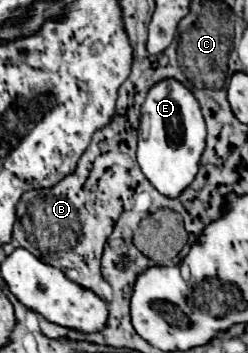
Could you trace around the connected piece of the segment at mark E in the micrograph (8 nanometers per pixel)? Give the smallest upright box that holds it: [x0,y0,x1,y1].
[137,79,205,197]

